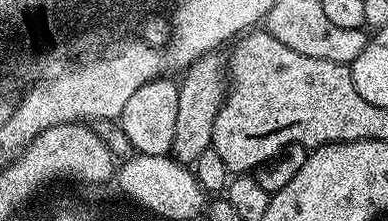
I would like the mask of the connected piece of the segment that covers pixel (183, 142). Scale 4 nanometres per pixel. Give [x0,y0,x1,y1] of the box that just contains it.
[171,53,228,165]

